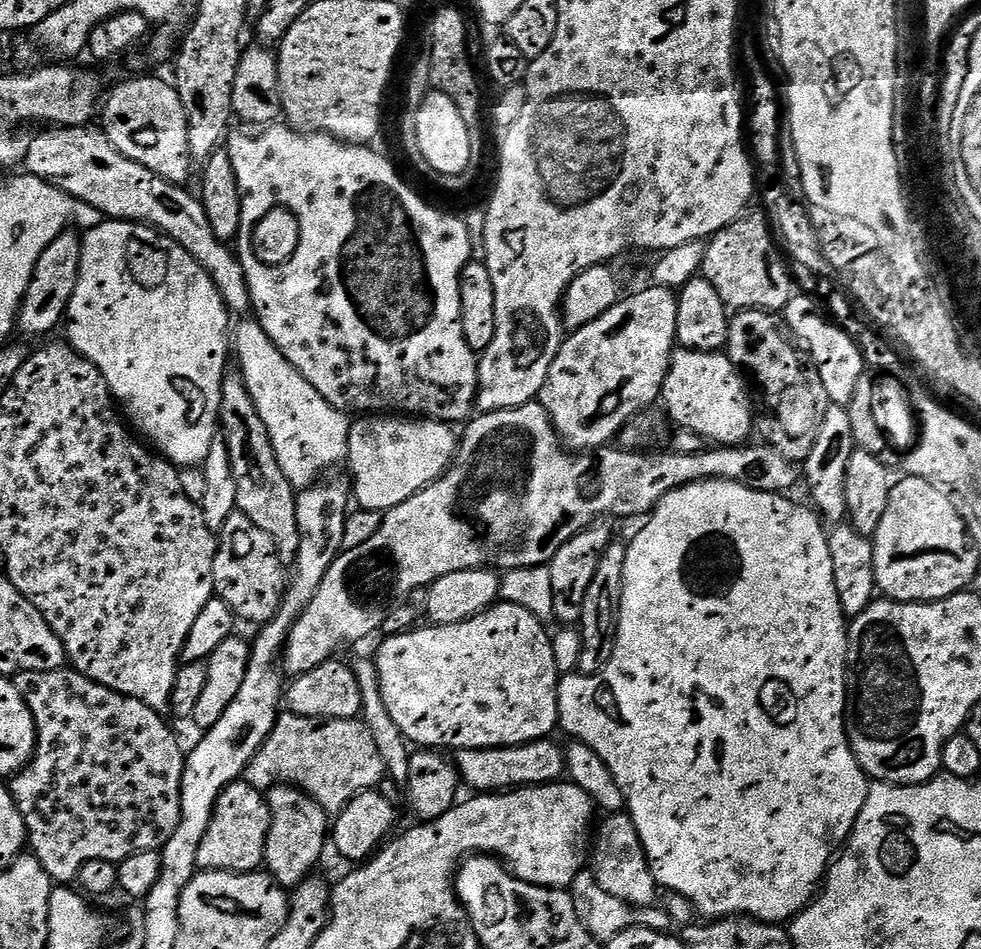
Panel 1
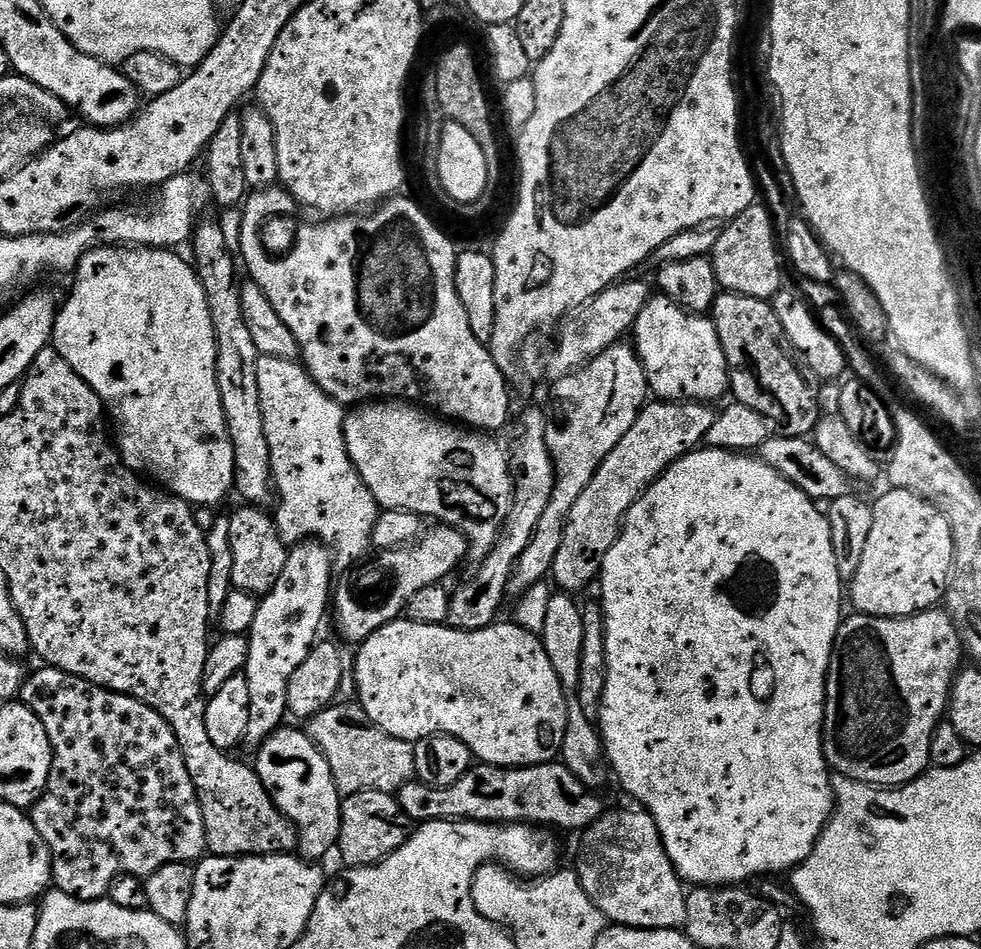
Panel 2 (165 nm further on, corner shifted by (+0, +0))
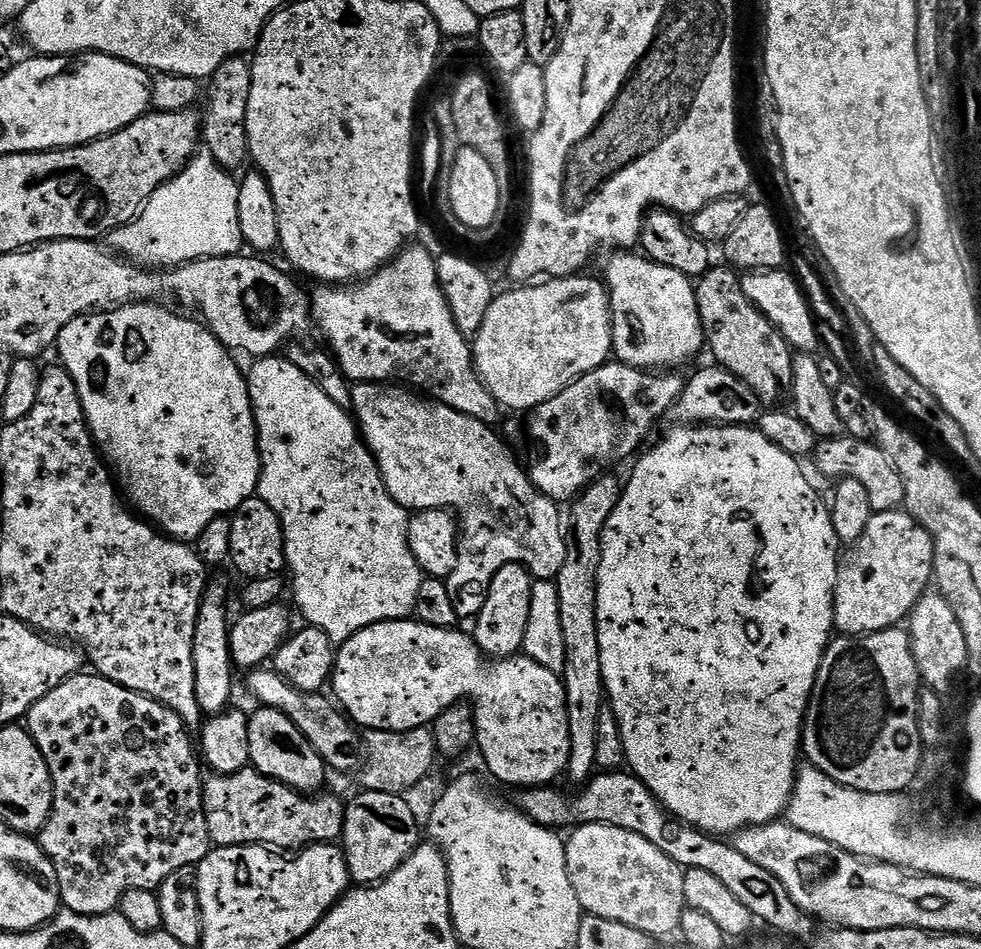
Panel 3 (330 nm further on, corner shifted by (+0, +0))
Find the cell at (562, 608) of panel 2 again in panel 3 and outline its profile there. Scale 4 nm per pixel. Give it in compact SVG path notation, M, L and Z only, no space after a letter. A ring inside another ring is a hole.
M353 383L352 408L362 439L371 450L394 502L412 514L426 510L451 510L458 517L460 554L446 581L456 617L461 621L471 621L480 613L493 574L509 562L523 564L536 580L555 581L568 553L566 528L560 525L561 505L532 485L521 461L520 464L516 461L515 454L504 445L493 425L484 424L407 387L389 386L387 383Z

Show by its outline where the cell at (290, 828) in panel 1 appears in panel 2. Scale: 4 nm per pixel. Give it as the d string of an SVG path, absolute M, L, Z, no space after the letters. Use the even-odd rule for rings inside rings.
M288 727L277 728L274 735L260 745L254 767L276 808L296 829L299 855L309 862L320 862L331 848L333 851L339 845L342 797L326 758L307 731Z

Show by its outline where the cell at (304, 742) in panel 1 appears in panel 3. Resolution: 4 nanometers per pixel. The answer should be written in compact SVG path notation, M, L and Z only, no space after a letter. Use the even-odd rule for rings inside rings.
M431 727L415 728L409 732L383 732L368 730L363 733L366 759L359 773L360 788L365 792L381 792L382 794L408 794L428 776L428 771L438 761L436 739Z

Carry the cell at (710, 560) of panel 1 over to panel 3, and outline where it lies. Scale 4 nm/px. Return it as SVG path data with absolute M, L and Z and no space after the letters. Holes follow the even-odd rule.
M676 426L665 440L660 440L648 453L635 461L636 469L632 472L628 484L623 485L620 500L608 516L604 527L604 545L602 558L598 566L598 646L602 654L602 678L607 703L614 710L618 718L618 726L622 730L622 746L624 759L632 775L642 781L658 798L658 802L666 811L672 813L677 820L688 825L689 828L698 828L717 838L728 838L739 834L746 828L760 828L764 824L779 821L787 813L788 804L792 800L792 791L796 785L798 763L796 759L802 756L802 737L804 735L804 716L808 713L808 700L814 690L816 675L830 641L834 636L834 617L836 607L832 604L832 595L836 593L836 579L842 559L842 545L836 537L832 514L827 503L824 504L816 497L812 484L808 481L806 473L800 469L801 461L797 457L786 454L786 450L778 450L770 438L766 438L759 430L752 426Z

